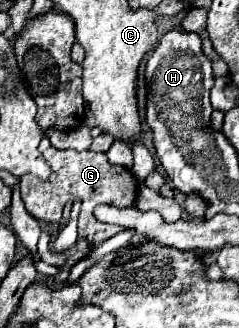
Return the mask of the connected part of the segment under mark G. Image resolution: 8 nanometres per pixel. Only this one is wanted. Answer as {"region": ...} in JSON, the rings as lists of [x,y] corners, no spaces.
{"region":[[[50,147],[48,151],[44,151],[44,159],[46,163],[52,167],[52,173],[46,181],[40,181],[32,175],[24,175],[20,179],[20,195],[22,201],[26,205],[26,211],[36,217],[36,219],[44,219],[46,217],[62,217],[62,209],[66,203],[80,199],[82,201],[80,214],[78,217],[78,239],[86,239],[88,245],[92,249],[96,249],[98,245],[102,245],[106,239],[110,239],[116,233],[122,233],[120,225],[102,225],[94,219],[92,209],[98,203],[104,201],[108,205],[116,205],[116,207],[128,207],[136,203],[136,193],[138,193],[138,181],[136,177],[120,165],[112,165],[106,159],[106,153],[94,153],[94,151],[58,151],[54,147]]]}

